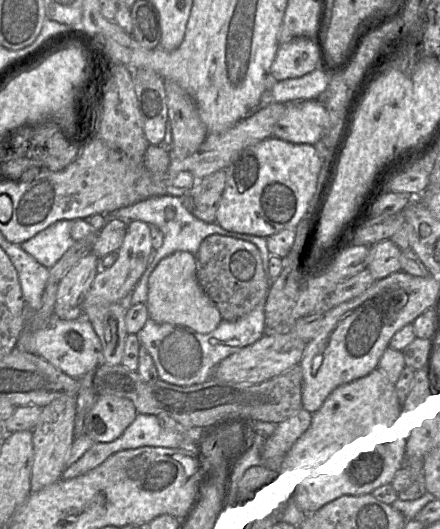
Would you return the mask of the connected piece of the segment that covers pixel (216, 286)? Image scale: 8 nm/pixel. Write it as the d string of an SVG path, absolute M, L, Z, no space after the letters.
M213 234L202 240L194 258L197 280L216 304L223 320L235 322L255 309L260 302L266 301L271 279L254 244Z

